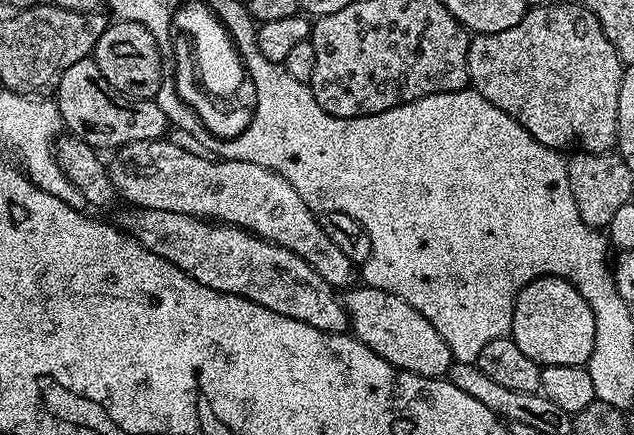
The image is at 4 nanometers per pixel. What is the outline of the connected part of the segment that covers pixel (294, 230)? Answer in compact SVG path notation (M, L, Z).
M168 137L128 143L115 155L116 160L108 167L108 176L125 204L243 227L267 243L276 243L302 257L333 289L348 289L357 282L357 268L322 233L317 212L311 211L306 201L298 197L298 189L286 177L254 165L254 161L194 157L194 153L186 153L186 149L174 145Z

